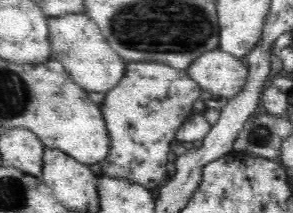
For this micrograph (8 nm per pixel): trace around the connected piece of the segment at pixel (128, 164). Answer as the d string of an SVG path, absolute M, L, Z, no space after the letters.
M133 61L126 63L124 75L120 81L105 93L100 104L100 114L103 117L108 132L109 148L107 156L101 161L102 174L115 179L129 180L143 186L143 189L156 190L166 176L169 164L171 142L176 138L177 129L191 114L193 102L199 99L200 86L186 73L184 69L176 69L162 62Z

